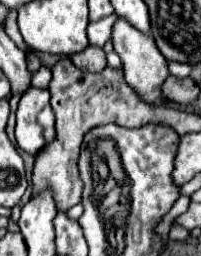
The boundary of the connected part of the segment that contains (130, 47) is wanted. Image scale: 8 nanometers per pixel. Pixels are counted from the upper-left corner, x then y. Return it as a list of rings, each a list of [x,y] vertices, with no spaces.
[[[118,16],[114,26],[112,26],[112,44],[116,54],[122,60],[124,66],[124,80],[126,84],[130,84],[146,102],[160,102],[160,84],[166,80],[168,76],[168,68],[166,68],[166,58],[158,52],[154,38],[152,36],[142,36],[142,32],[138,32],[126,18]]]

